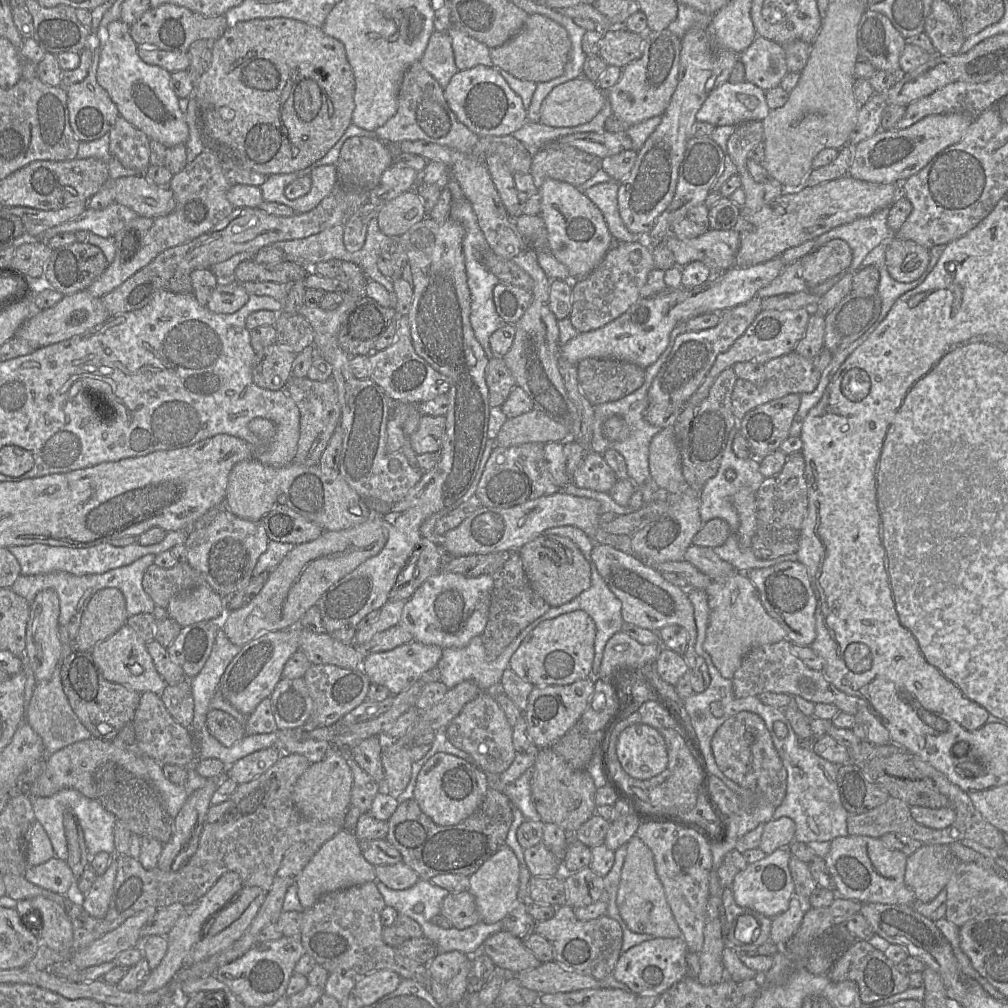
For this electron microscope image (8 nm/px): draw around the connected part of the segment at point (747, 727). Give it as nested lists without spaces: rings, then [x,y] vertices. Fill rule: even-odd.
[[[742,711],[731,716],[713,735],[711,748],[718,768],[728,779],[756,795],[764,795],[774,807],[781,805],[786,796],[787,771],[759,715]]]

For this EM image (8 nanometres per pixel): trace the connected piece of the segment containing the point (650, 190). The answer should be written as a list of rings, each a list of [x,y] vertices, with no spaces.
[[[693,27],[681,39],[678,83],[671,101],[661,115],[661,123],[637,152],[630,173],[619,182],[618,209],[626,228],[646,237],[657,217],[669,206],[678,181],[679,167],[683,161],[688,140],[693,136],[696,113],[708,95],[729,80],[739,54],[713,46],[707,29]]]

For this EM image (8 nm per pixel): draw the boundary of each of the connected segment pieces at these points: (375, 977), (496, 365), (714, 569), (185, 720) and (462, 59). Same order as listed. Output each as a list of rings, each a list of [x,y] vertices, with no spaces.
[[[382,969],[358,976],[352,994],[361,1006],[369,1006],[397,989],[402,978],[395,972]]]
[[[490,357],[486,368],[490,407],[501,407],[507,400],[516,381],[502,357]]]
[[[690,545],[684,554],[684,560],[691,563],[712,581],[725,581],[738,572],[709,547]]]
[[[190,679],[177,685],[167,685],[160,697],[175,721],[191,729],[194,718],[194,698]]]
[[[450,26],[447,32],[451,38],[454,61],[458,70],[468,70],[477,65],[493,66],[490,48],[485,44],[454,26]]]

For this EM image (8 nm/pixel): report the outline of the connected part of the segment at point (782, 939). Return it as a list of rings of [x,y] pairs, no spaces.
[[[794,895],[788,909],[772,918],[770,940],[780,947],[786,945],[797,932],[805,911],[805,902]]]

